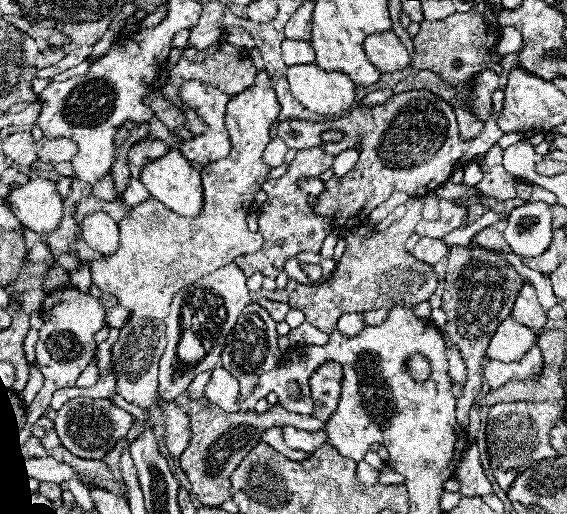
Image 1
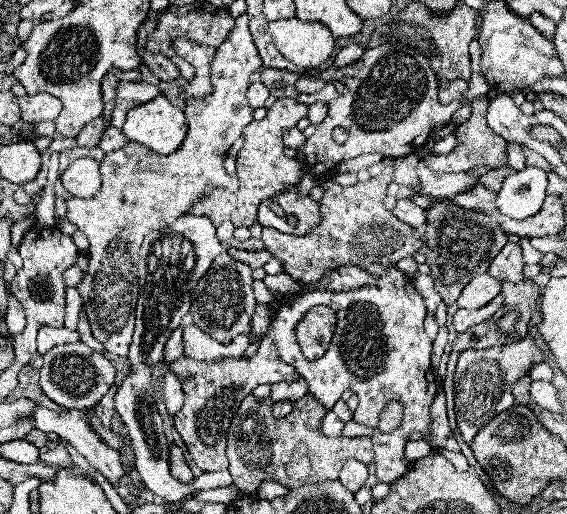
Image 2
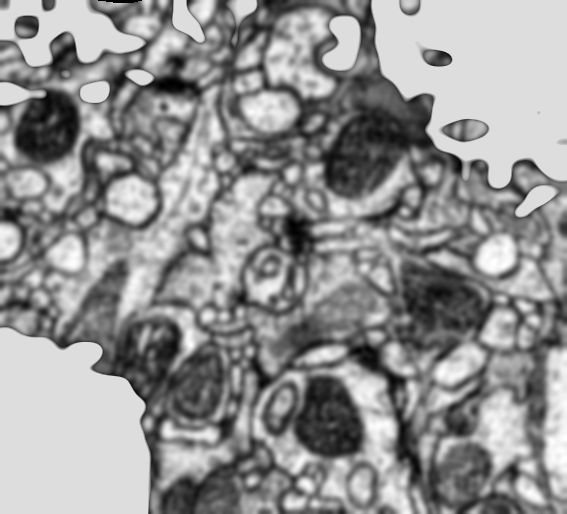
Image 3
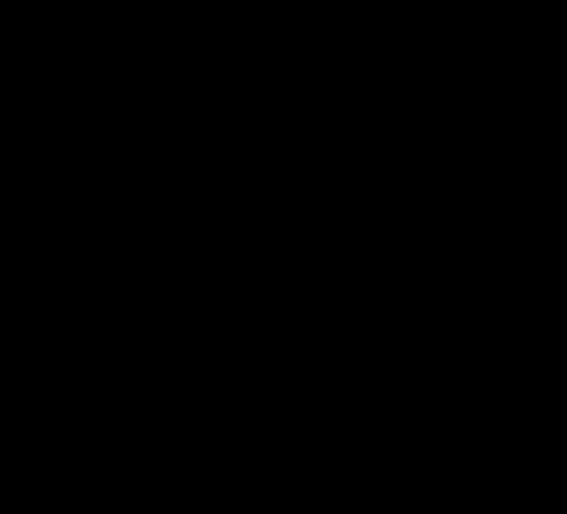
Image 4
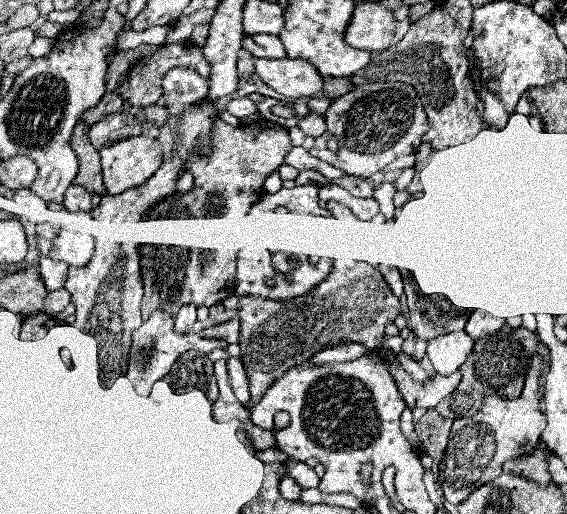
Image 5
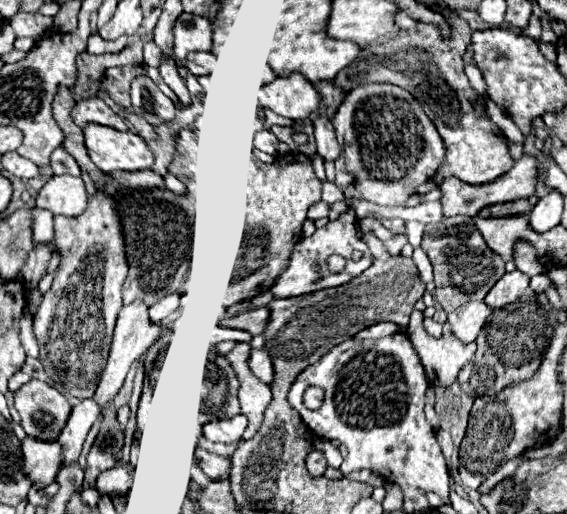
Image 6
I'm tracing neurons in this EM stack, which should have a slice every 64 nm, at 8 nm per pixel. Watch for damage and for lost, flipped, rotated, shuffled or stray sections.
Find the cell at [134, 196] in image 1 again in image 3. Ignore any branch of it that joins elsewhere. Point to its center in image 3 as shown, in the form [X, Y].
[90, 217]

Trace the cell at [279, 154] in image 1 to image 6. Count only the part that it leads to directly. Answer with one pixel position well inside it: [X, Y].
[268, 142]

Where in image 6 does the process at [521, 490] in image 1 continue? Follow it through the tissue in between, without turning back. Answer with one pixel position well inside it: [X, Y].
[536, 489]

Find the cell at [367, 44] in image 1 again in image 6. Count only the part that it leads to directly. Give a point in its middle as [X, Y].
[364, 17]

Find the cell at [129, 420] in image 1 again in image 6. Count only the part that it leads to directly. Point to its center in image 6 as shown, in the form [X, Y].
[43, 410]

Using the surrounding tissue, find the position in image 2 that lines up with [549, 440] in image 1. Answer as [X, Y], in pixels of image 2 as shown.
[510, 388]

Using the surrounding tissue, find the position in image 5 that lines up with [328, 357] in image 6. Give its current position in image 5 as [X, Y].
[292, 377]

